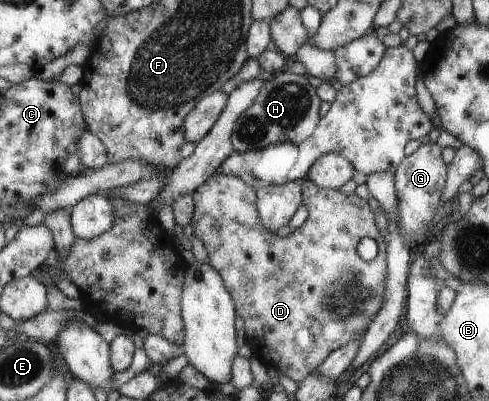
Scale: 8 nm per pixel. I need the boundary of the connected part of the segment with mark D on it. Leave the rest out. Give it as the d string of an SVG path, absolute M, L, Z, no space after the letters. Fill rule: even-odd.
M215 172L201 186L197 186L192 193L194 203L192 213L193 237L198 238L203 243L203 248L207 253L207 258L209 258L209 264L219 272L219 276L223 280L223 286L226 287L226 290L230 292L233 298L234 311L237 312L237 315L244 322L246 344L250 347L252 355L259 356L260 360L268 367L280 371L281 374L298 384L303 381L303 378L308 377L315 369L322 365L326 361L326 358L331 353L334 353L336 349L347 345L347 342L351 340L355 340L355 338L359 337L359 334L366 333L366 330L370 327L370 323L378 315L378 311L382 309L386 291L386 278L388 276L388 268L386 267L386 242L375 226L375 214L371 211L368 203L357 198L354 193L344 196L337 189L323 189L322 187L315 186L313 182L310 182L306 178L303 178L301 181L303 182L303 205L305 205L308 212L307 220L299 228L294 228L293 232L287 234L284 238L279 238L277 234L267 231L261 225L261 220L257 212L257 192L243 183L243 180L239 176ZM365 236L373 239L378 249L377 256L368 262L364 262L356 254L357 243Z

